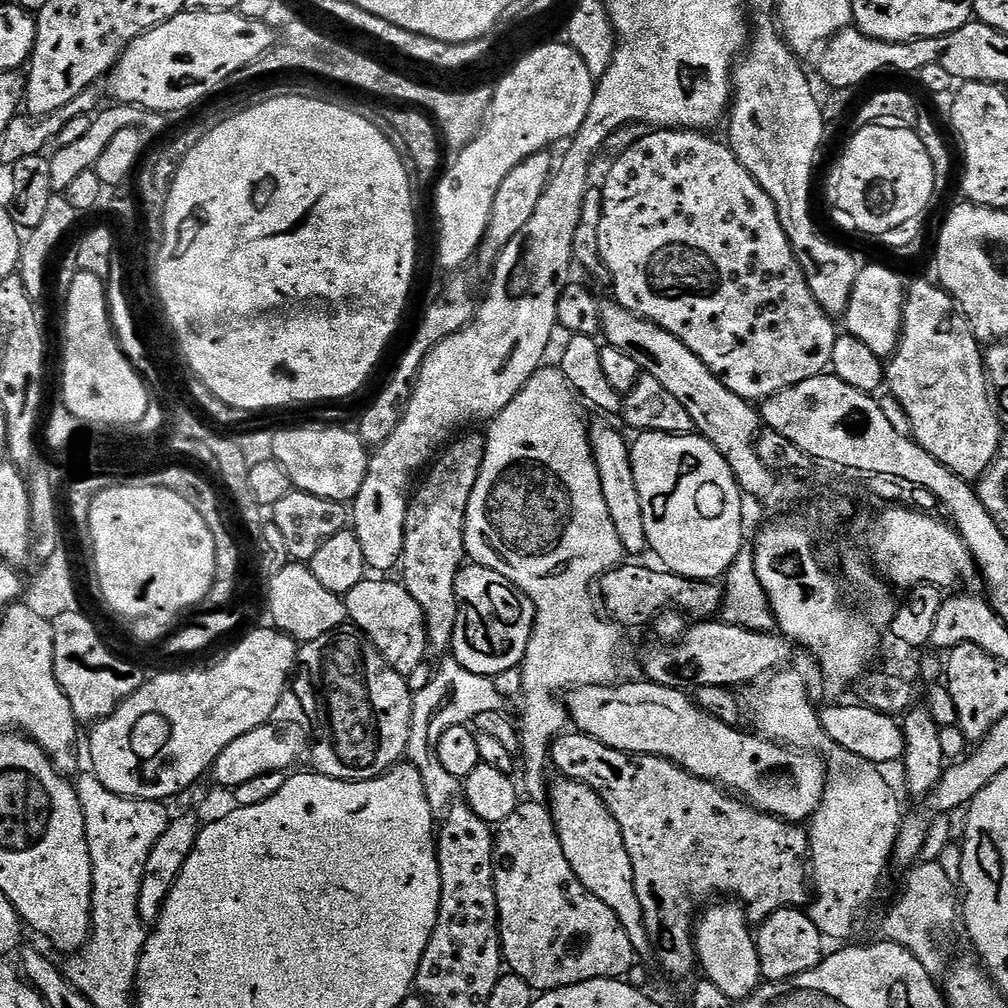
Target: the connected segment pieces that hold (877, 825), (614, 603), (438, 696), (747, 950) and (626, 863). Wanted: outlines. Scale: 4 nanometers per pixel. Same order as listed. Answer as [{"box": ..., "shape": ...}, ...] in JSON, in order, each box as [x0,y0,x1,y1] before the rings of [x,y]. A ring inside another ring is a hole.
[{"box":[751,671,902,942],"shape":[[[777,671],[767,681],[768,697],[761,702],[760,708],[753,710],[751,727],[764,739],[772,740],[775,744],[783,744],[785,748],[819,754],[826,765],[824,797],[820,808],[812,815],[806,828],[810,853],[810,880],[814,885],[810,915],[814,926],[818,926],[818,930],[825,938],[829,941],[844,942],[847,941],[844,939],[855,930],[860,915],[868,908],[868,903],[875,898],[876,891],[880,888],[880,879],[883,878],[888,863],[890,865],[893,863],[902,819],[900,800],[877,765],[871,764],[866,758],[858,758],[850,754],[850,750],[842,750],[842,746],[838,746],[828,737],[826,730],[822,730],[817,705],[812,705],[812,700],[808,697],[803,674],[788,671]]]},{"box":[598,562,726,630],"shape":[[[644,562],[621,563],[619,568],[611,568],[598,581],[599,603],[607,619],[613,624],[620,625],[621,629],[629,630],[628,628],[640,628],[643,624],[644,627],[651,625],[653,618],[660,612],[665,612],[667,608],[674,608],[696,622],[711,620],[723,609],[726,592],[719,583],[687,580],[667,570],[655,572],[654,569],[640,563]]]},{"box":[406,658,500,814],"shape":[[[444,658],[439,661],[440,669],[432,676],[432,681],[425,688],[416,688],[412,697],[412,725],[410,742],[406,753],[407,763],[413,764],[422,774],[426,798],[433,813],[443,814],[453,802],[462,796],[461,777],[446,774],[442,762],[438,762],[438,738],[450,730],[450,726],[471,725],[483,712],[499,712],[500,692],[496,689],[497,681],[491,676],[474,674],[466,670],[455,658]]]},{"box":[694,902,762,1002],"shape":[[[731,902],[732,904],[716,904],[713,903],[711,906],[713,908],[708,908],[704,912],[704,917],[697,919],[694,924],[694,939],[696,941],[696,958],[699,964],[699,967],[704,968],[703,975],[710,981],[714,982],[714,986],[718,986],[718,990],[722,990],[722,994],[726,994],[730,997],[730,999],[735,1000],[737,1002],[741,1000],[745,1000],[747,996],[751,996],[753,992],[756,991],[757,988],[760,987],[762,983],[762,977],[760,974],[760,963],[758,962],[758,950],[756,949],[756,938],[753,932],[753,929],[748,929],[750,927],[750,921],[741,905],[736,902]]]},{"box":[550,778,654,957],"shape":[[[567,778],[557,781],[550,788],[550,811],[556,824],[558,842],[562,842],[562,851],[566,854],[566,862],[570,862],[574,874],[578,874],[578,882],[582,882],[582,886],[586,886],[586,890],[590,890],[598,902],[606,902],[606,906],[618,914],[618,922],[630,937],[637,957],[651,957],[654,949],[648,938],[642,902],[638,902],[638,890],[634,886],[634,866],[630,866],[630,854],[626,854],[618,822],[614,822],[602,798],[590,790],[590,786]]]}]

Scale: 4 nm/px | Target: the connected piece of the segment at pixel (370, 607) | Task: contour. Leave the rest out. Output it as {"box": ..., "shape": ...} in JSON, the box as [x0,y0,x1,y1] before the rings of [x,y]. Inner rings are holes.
{"box":[343,578,429,678],"shape":[[[365,578],[358,582],[358,586],[354,586],[354,590],[347,592],[343,602],[348,611],[348,620],[356,623],[353,624],[355,631],[366,637],[398,674],[412,678],[424,656],[429,655],[428,631],[422,606],[410,598],[403,583],[396,581],[395,584],[392,578]]]}

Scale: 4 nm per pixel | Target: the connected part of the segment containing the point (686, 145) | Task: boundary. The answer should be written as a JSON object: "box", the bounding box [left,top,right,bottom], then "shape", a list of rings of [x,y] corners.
{"box":[598,130,838,402],"shape":[[[652,130],[642,138],[642,142],[634,142],[630,150],[611,161],[612,169],[602,183],[604,201],[602,222],[598,226],[598,250],[608,271],[610,285],[616,291],[615,303],[690,346],[690,350],[694,350],[694,354],[698,354],[698,358],[702,358],[708,369],[730,390],[734,390],[734,394],[749,402],[763,402],[790,386],[798,386],[798,382],[806,382],[806,378],[822,376],[829,371],[838,335],[837,321],[828,316],[826,310],[818,306],[814,294],[810,294],[810,286],[802,266],[796,260],[792,244],[786,238],[786,230],[782,230],[782,222],[770,194],[758,186],[750,170],[738,162],[723,139],[711,140],[708,136],[711,135],[700,130]]]}

